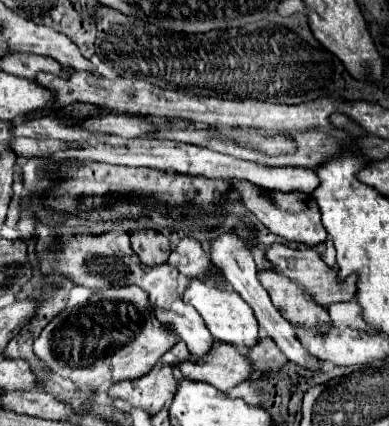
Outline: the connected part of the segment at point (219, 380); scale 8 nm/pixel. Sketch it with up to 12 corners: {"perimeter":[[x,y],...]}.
{"perimeter":[[220,344],[192,356],[182,376],[226,392],[252,374],[252,360]]}

